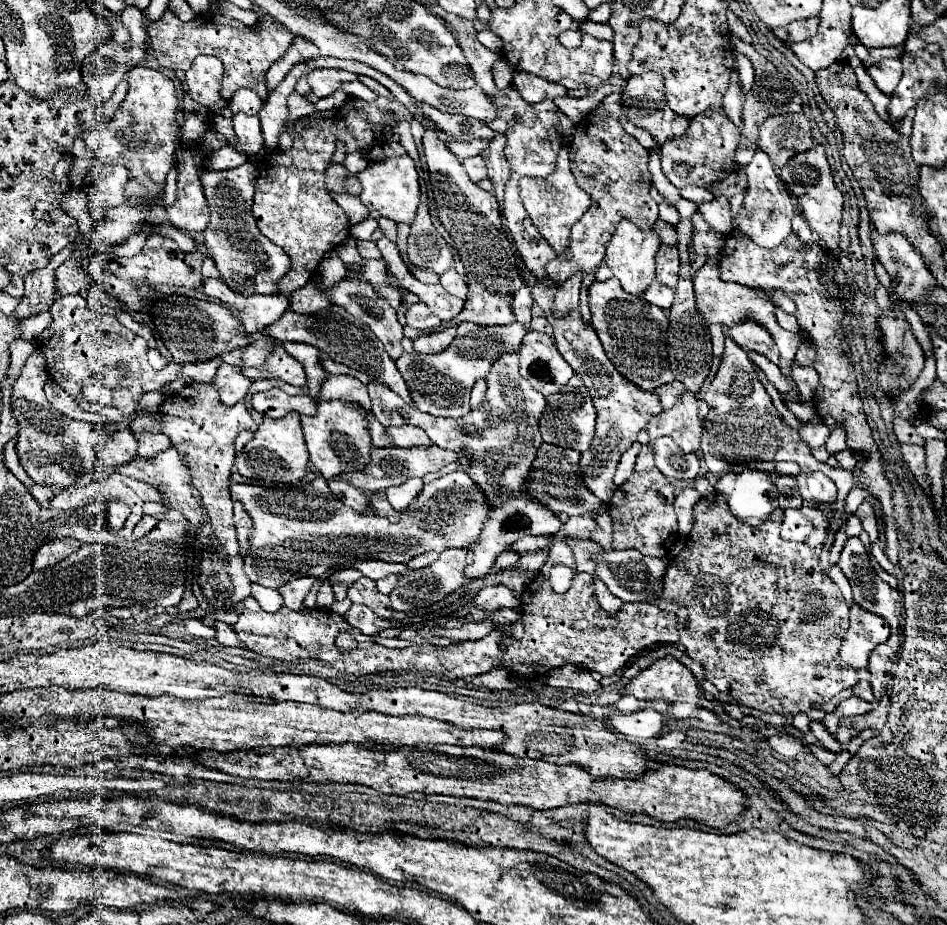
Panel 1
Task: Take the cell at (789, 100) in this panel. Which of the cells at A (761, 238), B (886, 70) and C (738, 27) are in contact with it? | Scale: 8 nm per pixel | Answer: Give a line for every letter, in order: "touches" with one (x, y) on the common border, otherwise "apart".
A: touches (753, 155)
B: apart
C: touches (737, 36)

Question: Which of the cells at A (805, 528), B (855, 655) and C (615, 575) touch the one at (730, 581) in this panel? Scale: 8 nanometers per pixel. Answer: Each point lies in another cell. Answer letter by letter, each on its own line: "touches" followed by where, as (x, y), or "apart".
A: touches (780, 532)
B: touches (842, 642)
C: touches (662, 581)

